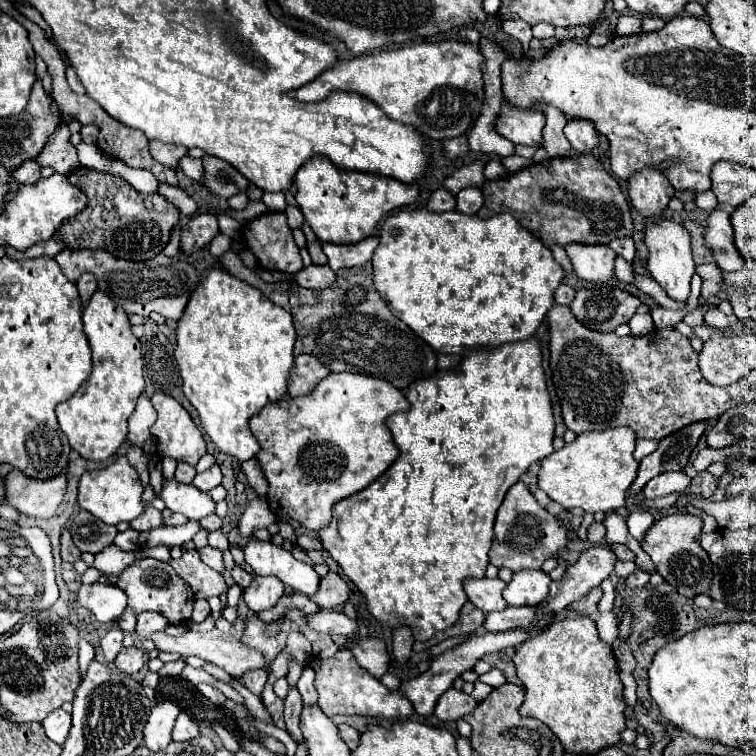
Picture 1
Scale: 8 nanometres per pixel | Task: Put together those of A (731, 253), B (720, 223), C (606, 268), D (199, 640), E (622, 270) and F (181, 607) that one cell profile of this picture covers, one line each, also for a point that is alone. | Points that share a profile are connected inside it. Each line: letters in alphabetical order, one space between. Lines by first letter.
A B
C
D
E
F

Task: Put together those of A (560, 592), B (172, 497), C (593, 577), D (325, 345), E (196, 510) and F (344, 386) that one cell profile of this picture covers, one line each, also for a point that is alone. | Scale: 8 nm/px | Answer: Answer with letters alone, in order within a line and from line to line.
A C
B E
D
F

